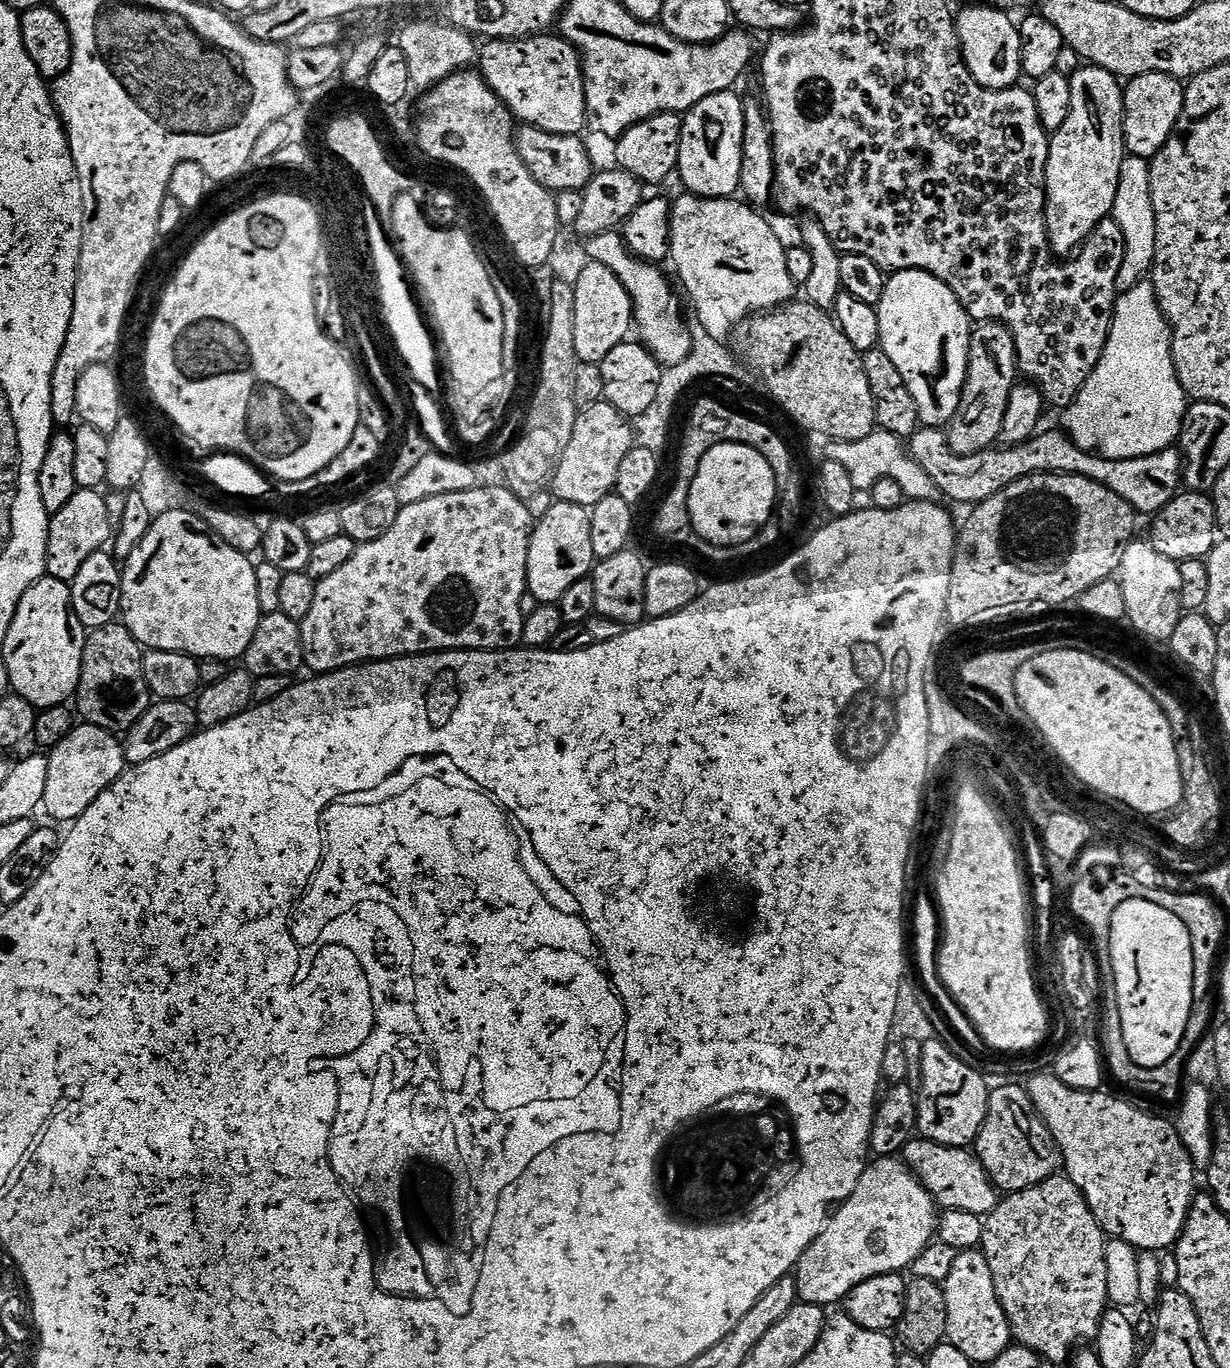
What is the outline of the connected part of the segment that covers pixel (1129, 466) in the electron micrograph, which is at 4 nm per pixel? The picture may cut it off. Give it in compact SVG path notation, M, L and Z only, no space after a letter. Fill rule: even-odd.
M921 427L910 438L910 453L920 463L937 484L939 491L952 500L958 500L967 506L986 502L994 494L1005 492L1014 482L1027 476L1056 472L1060 476L1085 476L1118 494L1137 514L1152 512L1158 514L1168 503L1180 495L1184 483L1184 458L1179 447L1173 446L1146 454L1138 458L1118 458L1111 460L1087 452L1072 441L1067 431L1041 431L1024 444L1011 446L993 446L984 452L959 456L952 451L947 435L939 428Z

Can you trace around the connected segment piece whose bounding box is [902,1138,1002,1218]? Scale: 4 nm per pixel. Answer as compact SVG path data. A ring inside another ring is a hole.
M913 1138L902 1153L902 1159L920 1181L941 1209L969 1211L981 1218L993 1212L1002 1196L991 1177L988 1176L982 1162L968 1148L942 1146L933 1140Z

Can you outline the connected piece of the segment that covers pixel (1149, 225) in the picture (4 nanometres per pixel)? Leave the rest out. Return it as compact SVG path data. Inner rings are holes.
M1125 155L1122 178L1118 184L1118 198L1114 198L1111 219L1116 220L1121 234L1124 235L1122 237L1124 261L1116 279L1116 286L1120 290L1132 288L1135 284L1141 283L1151 273L1152 263L1156 261L1156 215L1154 214L1154 202L1152 201L1152 165L1145 157Z

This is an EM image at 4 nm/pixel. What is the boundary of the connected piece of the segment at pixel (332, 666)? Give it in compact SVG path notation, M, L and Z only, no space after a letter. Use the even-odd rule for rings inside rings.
M477 486L470 490L462 490L454 494L438 494L434 498L426 498L422 502L414 502L413 504L403 505L398 514L398 522L394 522L394 526L390 526L390 530L386 530L386 534L382 534L382 538L378 538L374 542L366 542L359 545L354 554L354 558L350 558L350 562L346 562L346 566L342 566L335 574L330 574L330 578L322 578L316 581L316 593L314 594L314 607L310 610L310 614L302 622L304 629L304 646L306 649L306 664L311 671L316 674L326 672L337 672L339 668L350 668L358 664L367 664L377 660L395 660L402 656L418 656L429 652L455 652L457 650L483 650L485 652L495 652L497 650L507 650L515 648L524 639L524 615L522 614L522 598L528 592L528 551L530 550L530 538L534 527L534 516L528 513L529 505L516 497L507 488L497 488L495 486Z

